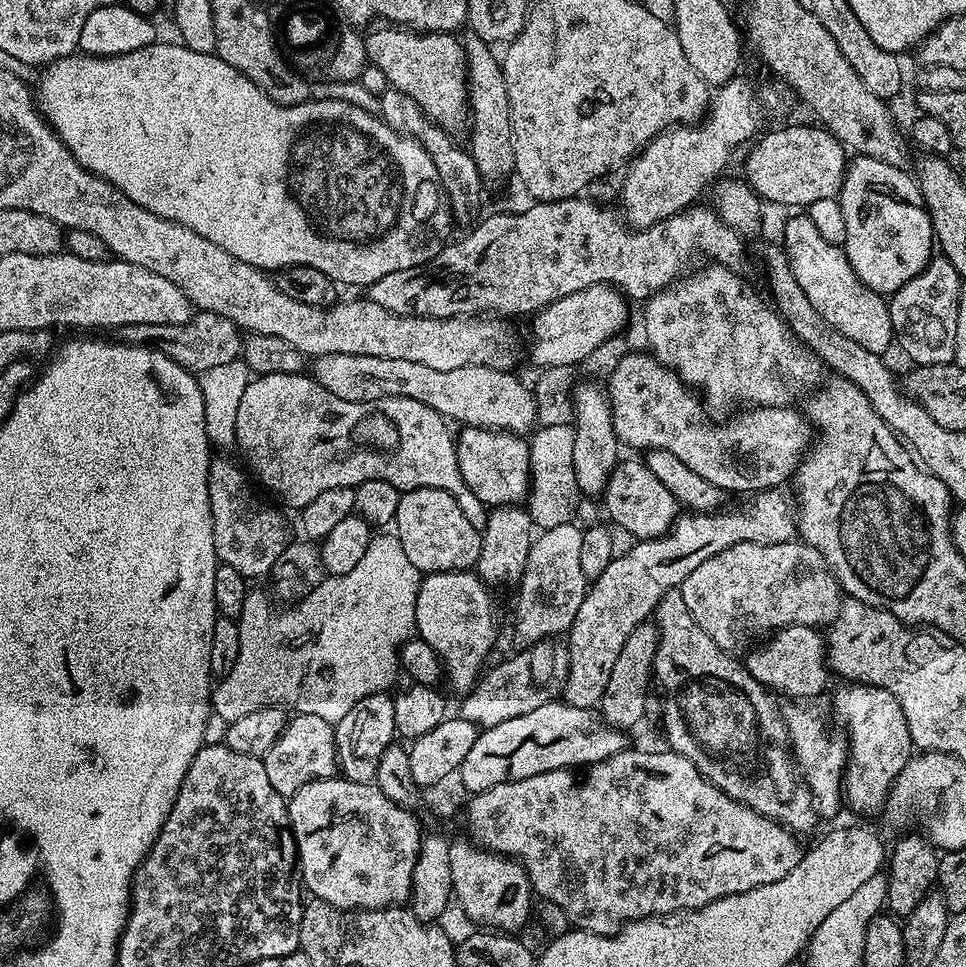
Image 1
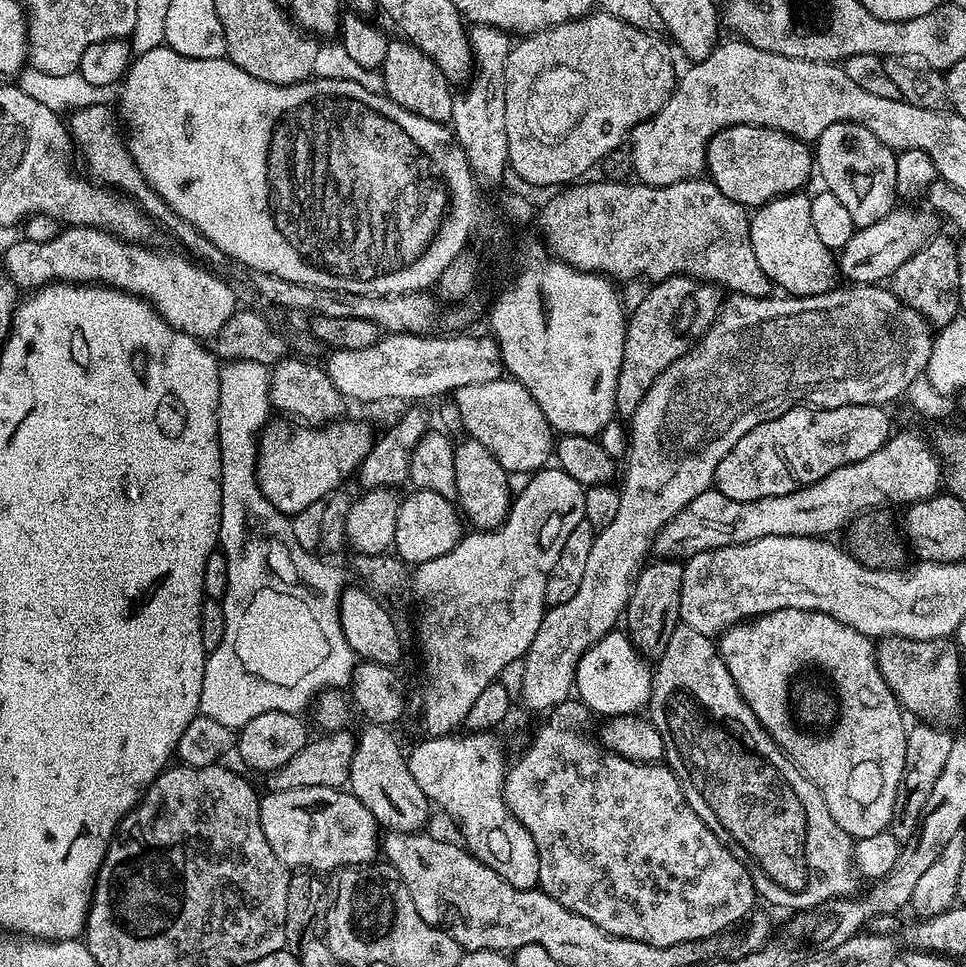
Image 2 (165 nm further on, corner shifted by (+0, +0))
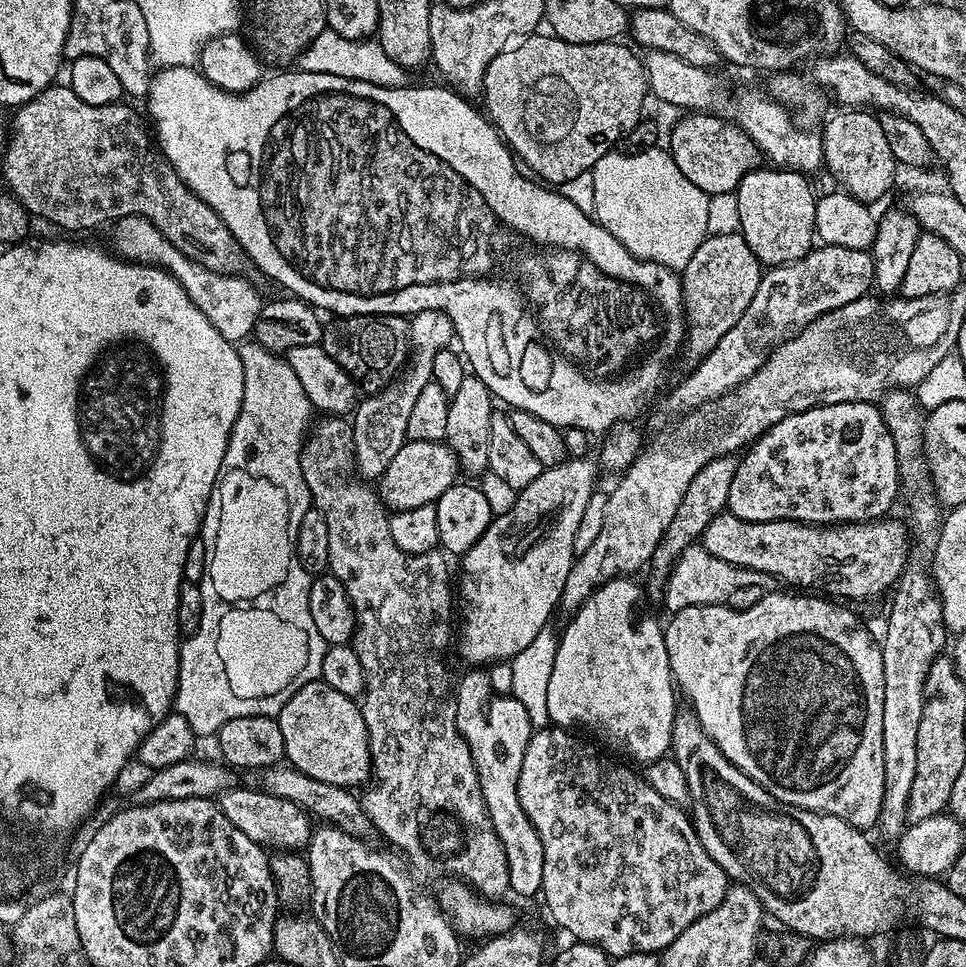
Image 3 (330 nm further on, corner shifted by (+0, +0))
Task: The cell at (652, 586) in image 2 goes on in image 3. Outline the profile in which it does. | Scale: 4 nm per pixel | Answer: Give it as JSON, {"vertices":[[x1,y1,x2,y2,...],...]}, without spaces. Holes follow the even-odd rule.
{"vertices":[[735,455,719,456,706,462,706,466,702,466,702,470,698,470,698,474,694,474,689,489,686,490,686,494,682,494,682,502,678,505,674,519,670,522,670,526,666,526,666,534,662,534,662,542,652,555,650,561,652,577,649,578,648,584,646,583,646,592,649,597,659,597,663,593,668,575,676,565,676,559,703,537,706,526,715,516,727,509,730,498,730,482,734,482,737,463]]}

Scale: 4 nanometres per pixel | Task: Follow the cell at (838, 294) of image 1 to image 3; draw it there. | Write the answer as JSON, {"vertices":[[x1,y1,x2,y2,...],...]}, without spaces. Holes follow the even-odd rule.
{"vertices":[[761,166,747,172,736,187,734,199,736,220,740,223,738,231,744,237,746,246,754,250,761,265,789,264,812,251,817,239,814,210,818,196,812,193,808,180,809,177,802,172]]}

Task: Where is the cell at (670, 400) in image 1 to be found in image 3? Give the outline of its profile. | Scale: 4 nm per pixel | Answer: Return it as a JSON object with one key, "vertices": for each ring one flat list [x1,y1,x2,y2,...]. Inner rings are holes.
{"vertices":[[846,402,845,404,822,404,807,408,805,412,790,412,786,418,770,426,761,436,751,441,750,447,739,457,734,482,730,482,730,498,727,511,733,512,738,518,750,522,770,522,771,520,796,520,799,524,815,524,817,526,835,526,838,524,866,524,870,520,878,520,889,515,892,503,898,500,901,491,898,458,894,450,894,438,890,438,890,430,884,421,883,411,875,403]]}

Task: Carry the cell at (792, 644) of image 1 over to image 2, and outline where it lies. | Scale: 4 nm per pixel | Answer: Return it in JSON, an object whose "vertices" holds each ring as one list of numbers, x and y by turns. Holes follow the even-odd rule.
{"vertices":[[783,608,777,612,768,612,764,616,757,616,751,623,741,622,735,628,729,628,727,632,719,637,718,652,719,655,723,656,724,664,730,670,730,674,734,678,734,682,738,686,744,701,751,706,754,712,760,712,757,718,760,719,761,724,766,720,788,720,788,716,784,716,784,684,788,684,788,676,792,676,792,672,796,672,796,668,800,668,800,664,824,664,824,668,828,668,828,672,832,672,832,676,836,676,836,684,840,684,840,696,844,696,844,716,840,716,840,728,836,728,836,736,832,736,832,740,812,740,812,781,814,786,820,788,822,798,826,802,826,810,830,810,830,818,834,818,834,822,838,822,838,826,842,826,842,830,846,830,846,834,852,837,853,841,857,841,862,838,874,838,874,834,889,831,894,806,896,805,896,795,900,789,900,779,904,776,908,728,906,723,904,724,905,713,879,670,877,653,874,651,873,645,868,645,871,643,860,638,848,640,848,636,850,637,849,628,842,622,830,618,825,612]]}

